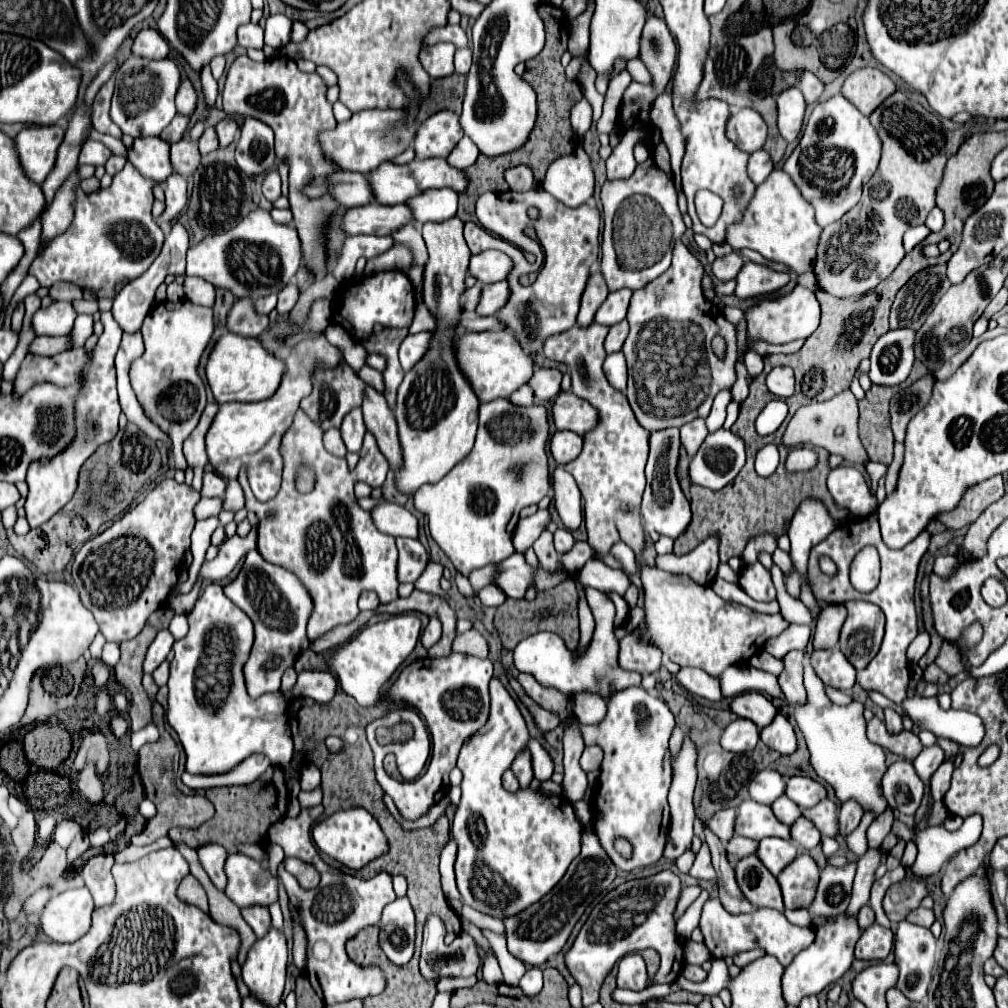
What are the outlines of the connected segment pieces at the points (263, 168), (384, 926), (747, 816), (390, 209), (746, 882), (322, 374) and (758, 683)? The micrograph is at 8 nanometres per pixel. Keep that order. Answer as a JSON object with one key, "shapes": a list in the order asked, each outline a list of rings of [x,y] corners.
{"shapes":[[[[246,118],[240,128],[240,140],[236,144],[236,164],[250,176],[262,176],[276,168],[274,132],[260,120]]],[[[396,898],[390,902],[380,920],[378,936],[382,952],[390,962],[402,966],[414,954],[414,910],[408,898]]],[[[746,800],[736,808],[734,834],[746,836],[750,840],[760,842],[766,836],[778,836],[790,840],[790,826],[778,822],[770,810],[770,806],[762,806],[758,802]]],[[[370,202],[368,206],[356,206],[344,212],[340,220],[340,230],[346,236],[356,234],[374,234],[388,236],[410,220],[410,210],[402,204],[398,206],[378,206]]],[[[746,856],[738,860],[738,864],[734,866],[734,872],[742,894],[754,908],[768,906],[780,912],[784,910],[782,892],[778,890],[776,878],[756,856]]],[[[344,364],[344,366],[338,366],[338,370],[318,370],[318,374],[314,376],[314,390],[308,398],[302,400],[300,408],[322,428],[322,430],[330,430],[330,428],[340,428],[344,416],[352,410],[352,408],[358,408],[362,404],[362,398],[364,398],[364,388],[366,388],[366,382],[360,380],[356,376],[356,372]]],[[[750,664],[730,666],[720,676],[720,692],[724,698],[734,698],[744,692],[768,692],[774,698],[782,698],[782,690],[778,690],[778,682],[772,674],[760,672]]]]}

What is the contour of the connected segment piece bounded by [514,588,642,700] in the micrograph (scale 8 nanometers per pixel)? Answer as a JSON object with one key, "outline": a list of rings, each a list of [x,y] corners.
{"outline":[[[586,588],[586,600],[592,608],[592,614],[596,618],[596,630],[590,640],[590,644],[584,648],[582,654],[574,656],[564,640],[554,632],[538,632],[526,640],[522,640],[514,648],[514,666],[518,672],[530,674],[536,678],[536,682],[544,688],[554,688],[566,698],[580,694],[580,692],[594,692],[600,694],[604,700],[624,688],[640,686],[642,676],[622,670],[618,666],[618,638],[614,636],[614,604],[608,600],[606,594],[594,588]]]}

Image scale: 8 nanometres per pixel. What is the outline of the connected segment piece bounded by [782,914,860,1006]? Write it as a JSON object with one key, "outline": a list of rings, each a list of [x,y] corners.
{"outline":[[[844,914],[836,916],[828,924],[816,928],[816,940],[810,948],[802,950],[786,968],[782,974],[782,998],[788,1006],[798,1006],[804,996],[818,994],[828,984],[836,982],[854,962],[854,944],[860,938],[860,928],[856,924],[856,918],[846,918]]]}

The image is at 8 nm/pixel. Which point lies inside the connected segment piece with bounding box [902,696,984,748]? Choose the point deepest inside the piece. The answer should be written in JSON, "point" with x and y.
{"point":[966,728]}

